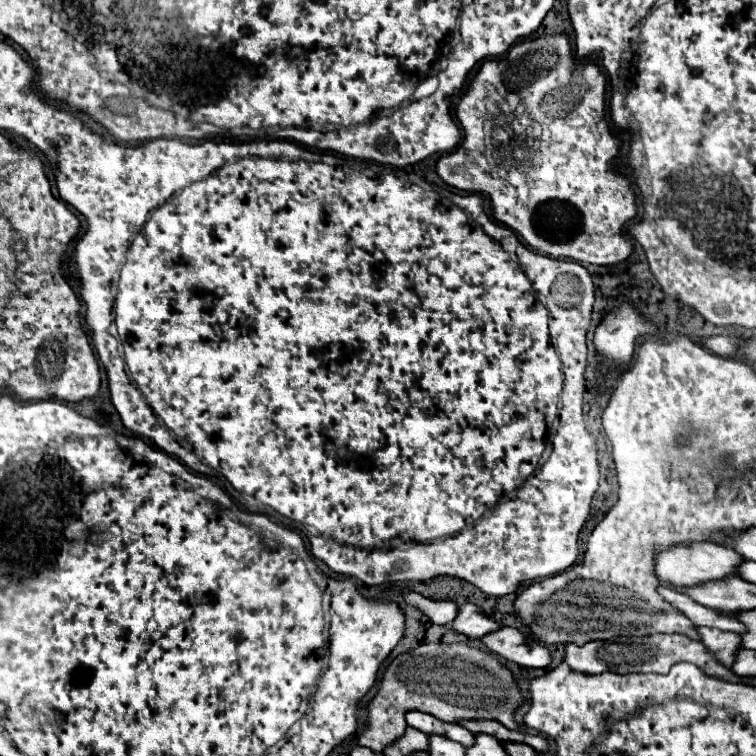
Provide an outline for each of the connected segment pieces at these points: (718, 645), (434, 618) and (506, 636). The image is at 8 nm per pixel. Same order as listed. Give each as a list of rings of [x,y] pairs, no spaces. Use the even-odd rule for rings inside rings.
[[[696,628],[700,634],[700,642],[706,646],[706,650],[728,668],[732,664],[732,656],[740,648],[740,634],[734,632],[722,632],[718,628]]]
[[[398,590],[400,596],[404,598],[406,604],[418,608],[424,616],[430,618],[432,624],[448,624],[454,620],[456,616],[456,602],[450,602],[450,600],[430,600],[430,598],[424,598],[422,594],[418,592],[412,592],[412,590]]]
[[[500,628],[484,634],[480,640],[488,648],[488,652],[516,662],[518,666],[546,668],[550,664],[550,652],[542,644],[528,640],[526,634],[516,628]]]

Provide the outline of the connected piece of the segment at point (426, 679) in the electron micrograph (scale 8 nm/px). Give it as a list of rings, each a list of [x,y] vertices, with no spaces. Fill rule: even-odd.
[[[424,644],[416,650],[396,656],[384,670],[376,696],[366,704],[366,726],[358,738],[358,744],[372,748],[374,752],[382,752],[384,744],[390,744],[392,740],[396,740],[396,736],[400,736],[400,732],[404,732],[404,712],[408,710],[428,712],[444,722],[458,722],[462,718],[490,718],[518,730],[512,714],[522,700],[524,698],[516,690],[512,674],[492,654],[470,648],[466,644]],[[468,672],[484,672],[484,676],[492,680],[492,688],[500,688],[500,696],[504,696],[504,700],[488,696],[488,700],[480,700],[480,704],[452,704],[452,700],[448,700],[448,696],[440,692],[440,680],[464,680],[464,684],[468,684]]]

